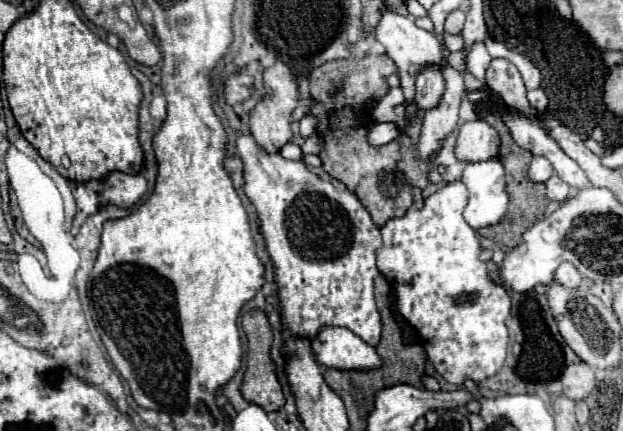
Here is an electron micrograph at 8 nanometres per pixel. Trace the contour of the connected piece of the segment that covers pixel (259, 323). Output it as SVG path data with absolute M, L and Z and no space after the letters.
M250 310L242 316L242 328L248 336L248 370L244 374L244 384L242 384L242 396L248 400L248 402L254 402L258 406L262 406L266 412L270 410L280 410L280 382L278 382L278 376L276 376L276 366L270 358L270 348L272 348L272 340L274 340L274 334L272 334L272 328L270 328L270 322L266 318L266 314L262 310Z

